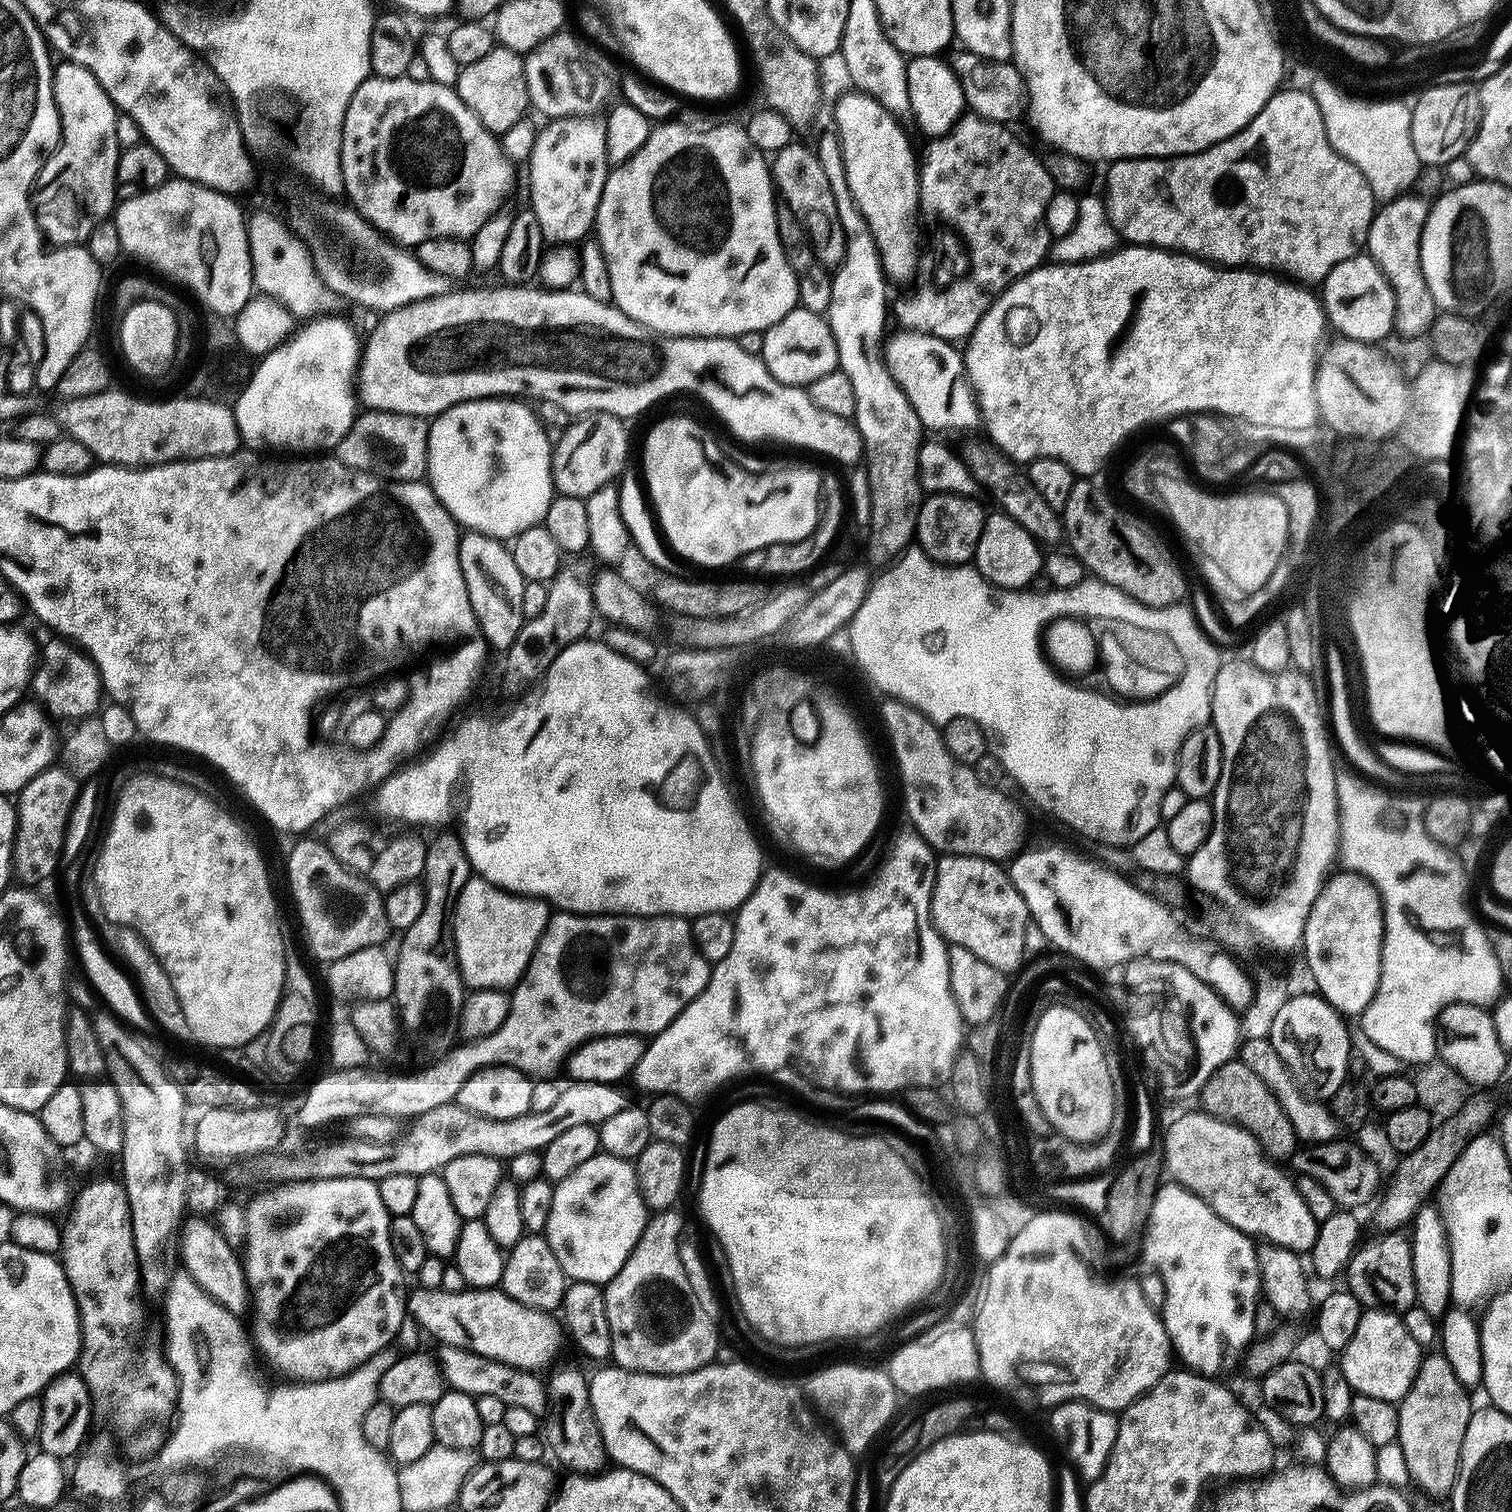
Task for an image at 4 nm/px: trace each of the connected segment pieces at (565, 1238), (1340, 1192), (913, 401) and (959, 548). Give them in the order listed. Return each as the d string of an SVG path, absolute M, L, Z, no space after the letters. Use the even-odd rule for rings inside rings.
M598 1154L590 1158L590 1162L582 1162L582 1166L559 1181L555 1189L546 1229L554 1258L558 1258L565 1277L607 1285L628 1261L650 1219L649 1209L640 1197L633 1161Z
M1328 1141L1327 1144L1311 1145L1298 1148L1289 1157L1289 1165L1297 1171L1297 1175L1310 1176L1322 1182L1330 1190L1337 1207L1356 1210L1358 1206L1368 1203L1379 1193L1381 1169L1379 1165L1361 1150L1355 1143L1342 1144L1342 1141Z
M897 330L888 340L882 351L882 359L888 365L888 373L898 381L906 394L910 406L918 414L921 425L928 428L964 428L967 424L977 423L978 412L971 395L952 396L956 379L961 379L964 361L953 345L930 333Z
M950 492L925 495L918 510L914 537L919 551L925 552L938 564L967 565L976 555L978 538L982 538L982 526L986 519L986 511L979 502L971 496Z

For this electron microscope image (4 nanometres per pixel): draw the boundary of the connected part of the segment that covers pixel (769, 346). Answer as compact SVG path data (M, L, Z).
M802 307L793 308L786 318L771 324L764 332L764 365L780 384L785 386L807 386L822 378L822 374L837 371L840 359L836 339L827 319L821 313L811 312Z

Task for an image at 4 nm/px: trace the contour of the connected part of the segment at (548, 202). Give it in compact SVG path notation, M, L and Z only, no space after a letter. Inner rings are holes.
M596 114L562 116L552 118L548 124L539 129L534 142L532 155L526 161L528 167L528 192L532 195L530 211L538 218L542 234L548 242L572 242L580 240L593 231L596 211L600 205L600 195L610 171L606 158L606 126L603 119Z

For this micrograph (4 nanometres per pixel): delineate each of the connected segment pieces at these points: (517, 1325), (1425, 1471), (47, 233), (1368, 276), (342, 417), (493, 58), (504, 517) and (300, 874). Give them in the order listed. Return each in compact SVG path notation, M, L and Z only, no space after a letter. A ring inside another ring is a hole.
M417 1287L415 1291L407 1293L407 1311L441 1345L467 1348L511 1368L539 1373L540 1368L551 1362L552 1356L559 1354L560 1343L566 1340L561 1321L553 1313L514 1302L499 1287L474 1288L467 1292Z
M1443 1354L1425 1355L1420 1362L1420 1372L1414 1378L1410 1390L1399 1401L1402 1455L1406 1458L1409 1481L1434 1499L1451 1497L1460 1469L1462 1442L1466 1438L1466 1426L1474 1411L1469 1389L1461 1387L1450 1370Z
M60 62L55 65L52 78L52 95L56 97L56 109L60 115L60 143L51 157L50 164L57 172L45 182L42 196L51 200L46 206L35 207L39 231L43 239L52 246L80 246L87 241L88 235L105 223L113 215L118 204L118 185L116 182L116 163L120 161L122 151L116 143L116 118L118 109L106 90L94 78L90 70L80 64Z
M1367 254L1351 256L1338 262L1338 266L1334 266L1319 285L1318 299L1327 323L1331 327L1333 324L1341 337L1372 344L1380 342L1376 340L1382 339L1388 331L1393 331L1392 291L1382 270Z
M335 315L312 318L304 329L286 340L274 351L259 361L256 373L248 385L235 397L234 411L240 439L249 449L281 448L284 454L316 454L321 450L332 450L350 430L358 415L358 402L354 397L354 373L362 355L361 341L356 341L356 332Z
M497 47L486 54L479 62L463 65L460 77L455 82L455 90L466 102L470 110L490 131L502 134L514 126L529 111L526 74L524 73L524 56L509 48Z
M485 398L482 400L467 400L465 404L456 404L435 417L435 419L431 421L428 430L428 470L426 476L430 481L432 491L435 492L436 497L442 501L445 510L451 514L457 525L474 532L481 532L487 536L515 538L522 530L537 527L537 525L543 521L546 510L550 506L554 495L554 489L552 487L552 449L554 444L551 439L548 441L547 434L549 435L549 433L533 409L531 412L526 405L519 404L516 400L504 399L505 398Z
M300 838L288 852L288 884L292 887L292 896L296 899L296 908L300 911L300 924L308 935L308 948L323 962L346 958L358 950L383 945L390 933L390 925L384 909L384 896L359 871L347 868L328 849L327 843Z

